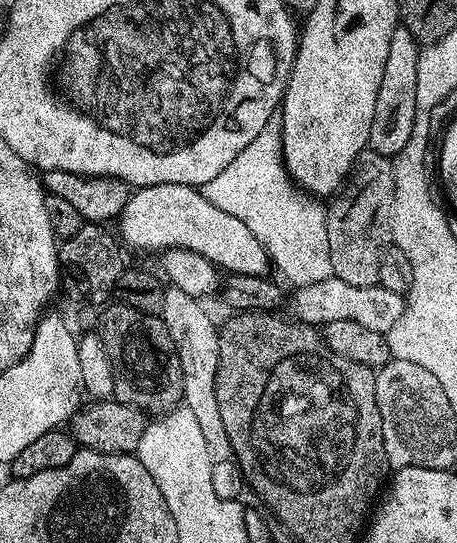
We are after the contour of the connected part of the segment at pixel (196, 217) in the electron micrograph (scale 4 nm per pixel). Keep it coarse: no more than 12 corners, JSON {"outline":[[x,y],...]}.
{"outline":[[195,186],[129,195],[127,249],[194,251],[228,274],[265,275],[250,228]]}

